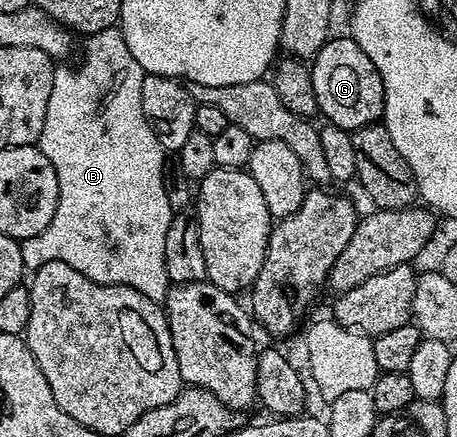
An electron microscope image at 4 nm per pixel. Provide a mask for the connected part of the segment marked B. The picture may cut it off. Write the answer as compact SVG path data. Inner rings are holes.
M132 59L126 69L130 71L130 83L124 83L124 103L118 103L120 113L114 113L110 119L104 119L104 115L100 119L98 115L94 119L78 119L78 115L84 115L84 109L90 109L90 115L92 111L98 111L98 105L90 99L48 99L54 107L44 115L44 131L40 131L36 144L44 155L48 155L52 171L56 171L60 195L52 223L48 223L40 235L21 242L23 263L30 271L53 261L68 263L68 267L76 267L80 275L96 283L127 285L140 291L140 295L148 295L148 299L162 303L172 284L164 267L164 239L168 239L168 223L172 216L168 198L164 195L164 167L168 153L156 135L152 135L152 127L148 127L144 115L144 103L140 103L144 76L140 63Z

